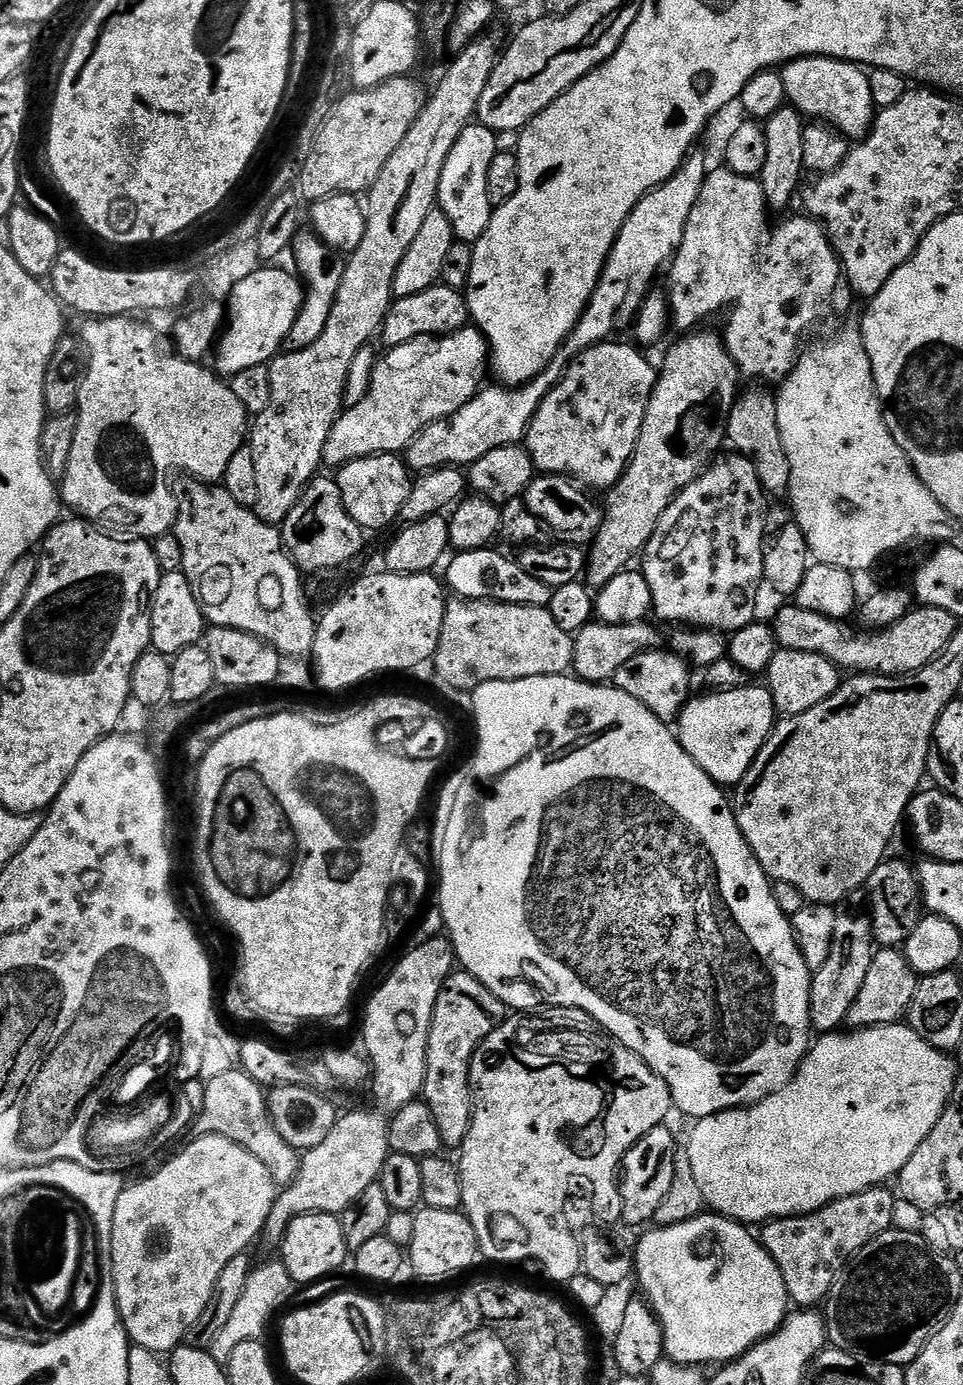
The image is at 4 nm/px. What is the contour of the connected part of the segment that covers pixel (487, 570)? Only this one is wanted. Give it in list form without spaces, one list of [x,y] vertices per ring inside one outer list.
[[[486,547],[476,552],[456,552],[447,561],[447,564],[449,563],[447,587],[451,591],[453,588],[456,591],[453,593],[461,600],[496,600],[500,604],[548,605],[553,589],[546,586],[546,582],[534,578],[534,574],[526,574],[526,570],[522,570],[520,563],[513,557],[511,560],[500,552],[492,551],[491,547]]]

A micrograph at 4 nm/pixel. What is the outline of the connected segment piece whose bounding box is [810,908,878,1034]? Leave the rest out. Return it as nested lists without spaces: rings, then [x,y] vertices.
[[[856,908],[837,911],[830,958],[826,958],[826,963],[812,973],[810,1014],[813,1029],[817,1033],[837,1031],[847,1021],[850,1006],[854,1006],[854,998],[858,998],[862,982],[866,982],[866,973],[870,971],[870,962],[876,951],[878,948],[872,935],[871,915],[867,911],[859,912]]]

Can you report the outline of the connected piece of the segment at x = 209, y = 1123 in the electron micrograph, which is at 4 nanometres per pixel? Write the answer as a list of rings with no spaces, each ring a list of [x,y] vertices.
[[[233,1066],[228,1072],[218,1078],[210,1078],[204,1084],[204,1097],[197,1116],[200,1117],[194,1120],[196,1136],[221,1136],[238,1142],[238,1146],[250,1150],[250,1154],[254,1154],[254,1158],[258,1158],[258,1162],[270,1170],[277,1189],[283,1190],[294,1182],[300,1169],[301,1153],[290,1146],[282,1134],[278,1134],[272,1115],[268,1113],[265,1089],[239,1067]]]

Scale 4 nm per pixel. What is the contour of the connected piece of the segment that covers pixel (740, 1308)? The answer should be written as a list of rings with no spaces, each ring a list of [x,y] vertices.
[[[701,1214],[678,1225],[652,1226],[634,1244],[634,1280],[664,1335],[664,1356],[675,1364],[723,1366],[774,1334],[790,1312],[781,1271],[755,1235],[738,1220]]]

